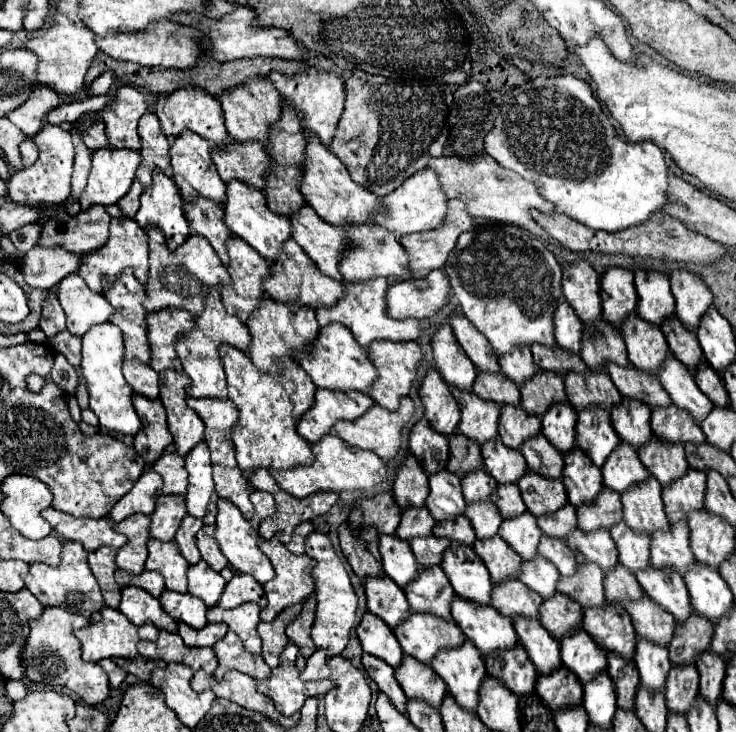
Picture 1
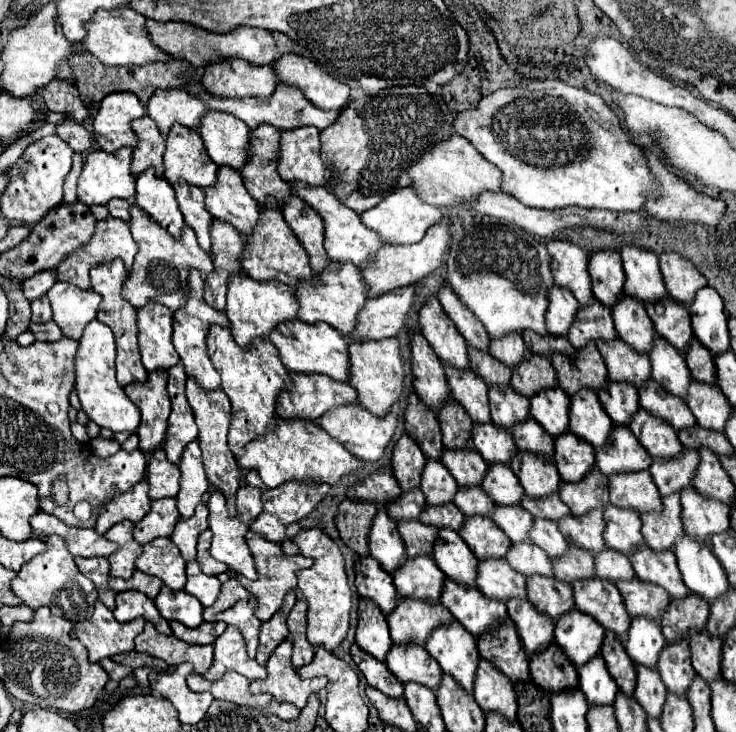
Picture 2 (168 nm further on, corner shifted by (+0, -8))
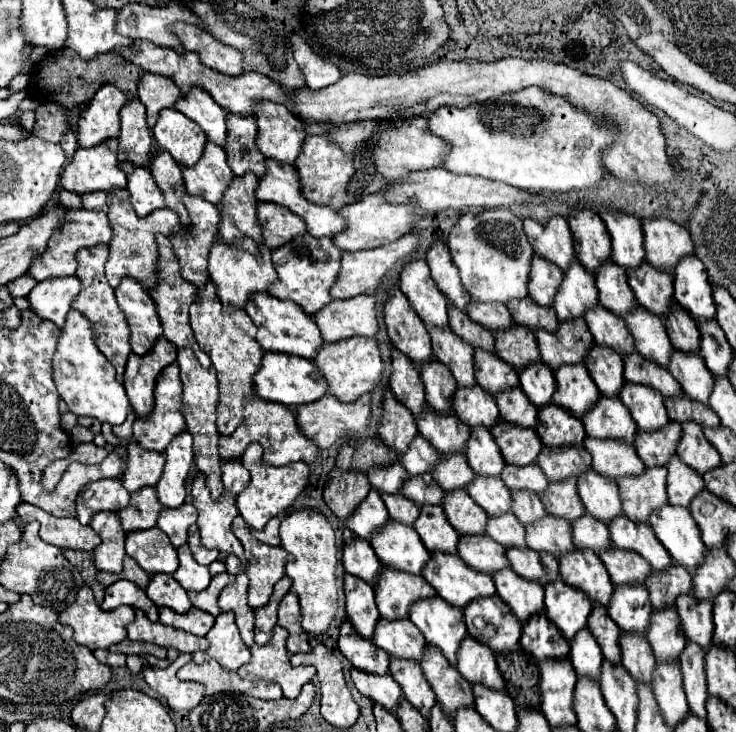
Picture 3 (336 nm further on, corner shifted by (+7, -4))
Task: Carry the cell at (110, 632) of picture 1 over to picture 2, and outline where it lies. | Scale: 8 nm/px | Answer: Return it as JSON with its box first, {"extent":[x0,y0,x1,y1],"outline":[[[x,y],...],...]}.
{"extent":[73,602,145,662],"outline":[[[95,602],[95,612],[91,620],[79,622],[73,628],[73,636],[79,638],[89,650],[89,660],[99,662],[103,658],[111,658],[115,654],[131,652],[133,640],[143,632],[145,620],[137,618],[127,624],[115,620],[113,612],[103,606],[103,602]]]}

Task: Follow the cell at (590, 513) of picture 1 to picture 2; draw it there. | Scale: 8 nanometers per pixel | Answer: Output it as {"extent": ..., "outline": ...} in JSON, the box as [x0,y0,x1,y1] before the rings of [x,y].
{"extent":[559,468,609,518],"outline":[[[595,468],[579,484],[561,482],[559,496],[571,508],[573,516],[579,518],[591,510],[603,510],[609,504],[609,480]]]}

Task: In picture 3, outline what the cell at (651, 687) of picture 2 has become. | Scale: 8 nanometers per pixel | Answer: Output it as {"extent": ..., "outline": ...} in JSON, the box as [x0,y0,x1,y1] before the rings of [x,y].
{"extent":[618,636,656,682],"outline":[[[620,636],[618,642],[622,652],[622,664],[630,672],[630,676],[642,682],[650,682],[656,658],[652,656],[648,640],[644,636]]]}

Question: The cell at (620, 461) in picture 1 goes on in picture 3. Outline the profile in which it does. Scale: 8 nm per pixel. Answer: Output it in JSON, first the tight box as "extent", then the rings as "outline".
{"extent":[582,396,636,442],"outline":[[[600,396],[596,408],[584,414],[582,420],[586,434],[594,438],[622,438],[626,442],[634,442],[636,422],[628,416],[628,408],[620,404],[620,400],[608,400]]]}

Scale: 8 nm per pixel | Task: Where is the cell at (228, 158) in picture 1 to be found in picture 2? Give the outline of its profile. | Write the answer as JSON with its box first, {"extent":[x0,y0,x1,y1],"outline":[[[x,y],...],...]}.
{"extent":[199,110,251,172],"outline":[[[211,110],[203,116],[199,134],[203,136],[207,154],[217,166],[229,166],[239,172],[243,170],[249,160],[251,146],[251,130],[243,120],[227,116],[227,112]]]}

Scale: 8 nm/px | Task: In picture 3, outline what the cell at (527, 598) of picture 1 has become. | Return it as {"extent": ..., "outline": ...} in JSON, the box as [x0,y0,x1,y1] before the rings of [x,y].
{"extent":[458,536,508,574],"outline":[[[462,536],[458,544],[458,556],[478,572],[492,574],[496,570],[502,570],[508,564],[506,548],[502,544],[496,544],[494,540],[488,540],[486,536]]]}

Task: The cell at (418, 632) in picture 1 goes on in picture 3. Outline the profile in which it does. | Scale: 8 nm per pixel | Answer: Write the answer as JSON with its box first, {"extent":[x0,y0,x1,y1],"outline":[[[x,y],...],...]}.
{"extent":[374,566,436,620],"outline":[[[380,566],[374,592],[376,592],[376,606],[380,610],[380,616],[386,620],[408,618],[414,600],[430,598],[436,594],[436,590],[422,576],[392,572],[392,568],[384,568],[384,566]]]}

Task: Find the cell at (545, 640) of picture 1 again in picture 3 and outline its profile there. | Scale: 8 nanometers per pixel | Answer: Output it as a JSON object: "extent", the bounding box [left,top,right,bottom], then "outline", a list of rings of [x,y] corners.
{"extent":[492,568,544,622],"outline":[[[506,568],[504,572],[498,572],[496,576],[492,576],[492,580],[496,584],[496,592],[512,608],[512,612],[518,616],[520,622],[544,610],[544,586],[542,584],[520,580],[516,572],[512,572],[510,568]]]}

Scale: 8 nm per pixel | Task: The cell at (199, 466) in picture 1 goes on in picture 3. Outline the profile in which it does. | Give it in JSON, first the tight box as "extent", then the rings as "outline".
{"extent":[154,432,194,508],"outline":[[[180,432],[176,436],[176,440],[172,440],[172,444],[168,444],[168,448],[164,450],[164,456],[166,456],[164,472],[154,488],[156,488],[158,500],[162,506],[178,508],[184,504],[184,498],[186,498],[184,480],[186,480],[192,460],[194,460],[192,436],[188,432]]]}

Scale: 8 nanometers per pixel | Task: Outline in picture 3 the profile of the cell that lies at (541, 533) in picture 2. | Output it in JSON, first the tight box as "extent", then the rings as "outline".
{"extent":[512,492,546,524],"outline":[[[512,492],[512,512],[522,524],[530,524],[546,514],[536,492]]]}

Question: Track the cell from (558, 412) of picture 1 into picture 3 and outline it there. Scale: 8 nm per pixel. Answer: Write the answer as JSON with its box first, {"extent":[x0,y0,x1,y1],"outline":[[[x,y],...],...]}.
{"extent":[518,364,556,406],"outline":[[[532,364],[532,368],[524,368],[524,372],[518,372],[520,388],[526,392],[530,402],[534,406],[546,406],[552,400],[552,394],[556,390],[554,384],[554,372],[544,364]]]}

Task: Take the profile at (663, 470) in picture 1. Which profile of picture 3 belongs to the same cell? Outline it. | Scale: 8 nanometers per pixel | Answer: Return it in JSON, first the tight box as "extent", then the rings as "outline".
{"extent":[618,382,668,432],"outline":[[[626,382],[618,398],[622,400],[624,406],[628,406],[640,430],[652,432],[668,424],[666,406],[664,406],[664,398],[660,396],[660,392],[652,392],[652,388],[640,388],[638,384]]]}

